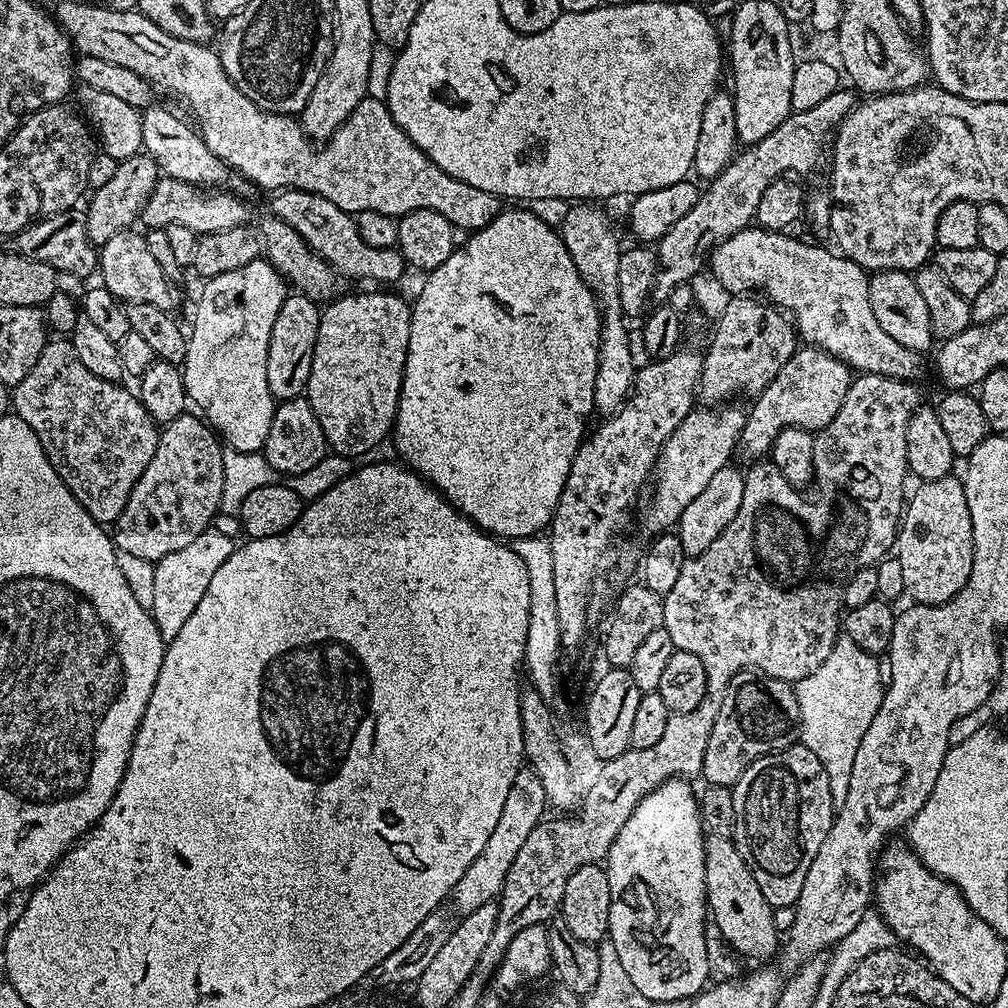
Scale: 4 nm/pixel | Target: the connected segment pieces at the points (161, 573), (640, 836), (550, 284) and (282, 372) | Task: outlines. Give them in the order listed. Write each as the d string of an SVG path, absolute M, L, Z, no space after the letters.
M213 526L207 528L194 542L190 542L183 550L174 550L174 554L166 554L166 558L155 561L154 570L154 606L150 609L154 622L160 631L160 637L164 641L170 641L178 638L178 630L182 630L184 623L190 619L190 614L194 614L198 602L202 602L202 594L210 586L210 578L214 578L214 573L218 571L218 566L230 558L232 551L238 547L237 541L232 541L224 532L219 532L219 527Z
M673 778L658 786L638 806L608 851L606 871L610 882L610 922L607 939L618 950L618 959L630 982L651 1000L687 1000L709 983L704 926L709 919L706 894L706 829L700 819L700 801L687 779Z
M512 206L509 210L501 210L494 218L494 222L490 222L490 226L486 226L482 230L471 233L468 240L461 243L450 254L450 258L446 258L446 262L442 262L442 266L438 266L433 272L427 273L423 277L424 285L420 288L420 293L416 296L416 301L411 301L410 307L412 317L410 318L410 342L406 350L406 366L404 367L404 377L402 378L402 390L400 391L400 401L398 402L398 410L396 411L396 422L394 425L394 437L396 436L396 452L401 461L413 472L420 473L445 500L449 500L467 520L479 526L481 530L487 532L497 538L508 536L509 541L517 540L518 538L526 538L527 536L535 536L543 533L545 529L552 523L552 515L558 506L558 498L562 494L562 490L566 486L566 478L570 474L570 466L574 462L574 454L580 449L581 444L586 439L586 431L584 432L584 419L588 415L593 415L596 403L594 402L594 390L592 389L592 378L598 374L598 350L600 349L600 307L597 306L596 296L586 286L586 282L582 282L582 278L578 274L578 266L574 266L574 258L570 258L570 254L564 245L564 239L560 237L559 231L555 227L552 228L540 216L535 216L532 212L527 212L527 207Z
M290 294L282 302L282 310L278 310L278 318L274 322L274 330L270 330L270 354L266 354L266 382L270 384L270 394L277 402L295 400L305 395L310 378L310 362L314 358L314 342L318 338L318 322L321 309L317 301L309 296Z

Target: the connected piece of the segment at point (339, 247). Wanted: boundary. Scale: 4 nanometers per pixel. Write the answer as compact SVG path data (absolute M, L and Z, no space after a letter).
M290 188L281 191L272 200L271 215L277 220L286 222L317 256L326 261L340 275L353 276L356 280L378 280L379 285L392 286L392 283L406 272L404 256L400 249L379 248L362 242L362 234L358 234L356 221L349 213L334 206L330 198L322 198L313 192Z

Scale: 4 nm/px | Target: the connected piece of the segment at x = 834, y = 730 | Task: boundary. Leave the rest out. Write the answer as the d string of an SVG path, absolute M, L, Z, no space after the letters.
M841 635L837 639L836 645L830 650L830 658L826 658L826 662L822 662L822 666L818 666L818 670L814 670L814 674L810 674L806 678L797 680L794 687L796 690L796 697L798 698L798 710L800 711L800 739L799 743L805 744L810 750L814 750L815 756L818 757L818 762L822 762L822 770L826 770L826 774L830 778L830 794L832 795L833 805L840 805L846 802L846 794L850 790L850 770L854 766L854 757L858 755L858 746L862 743L862 734L866 734L866 726L870 726L870 722L874 718L874 714L878 710L878 706L884 697L884 690L886 687L885 681L880 680L880 668L882 672L882 664L880 664L873 653L862 650L862 646L858 646L858 642L854 642L850 637Z

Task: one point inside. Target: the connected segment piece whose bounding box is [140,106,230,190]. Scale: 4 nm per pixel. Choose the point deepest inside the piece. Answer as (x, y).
(176, 147)

